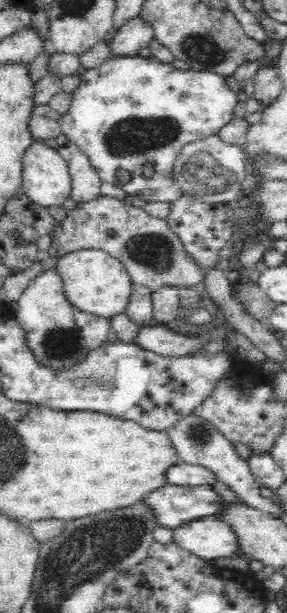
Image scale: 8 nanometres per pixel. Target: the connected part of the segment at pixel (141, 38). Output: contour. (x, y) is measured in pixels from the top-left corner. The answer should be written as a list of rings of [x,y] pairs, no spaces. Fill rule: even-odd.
[[[139,16],[131,18],[125,26],[119,28],[113,40],[108,44],[109,59],[118,56],[137,56],[141,49],[150,47],[153,40],[152,26]]]

